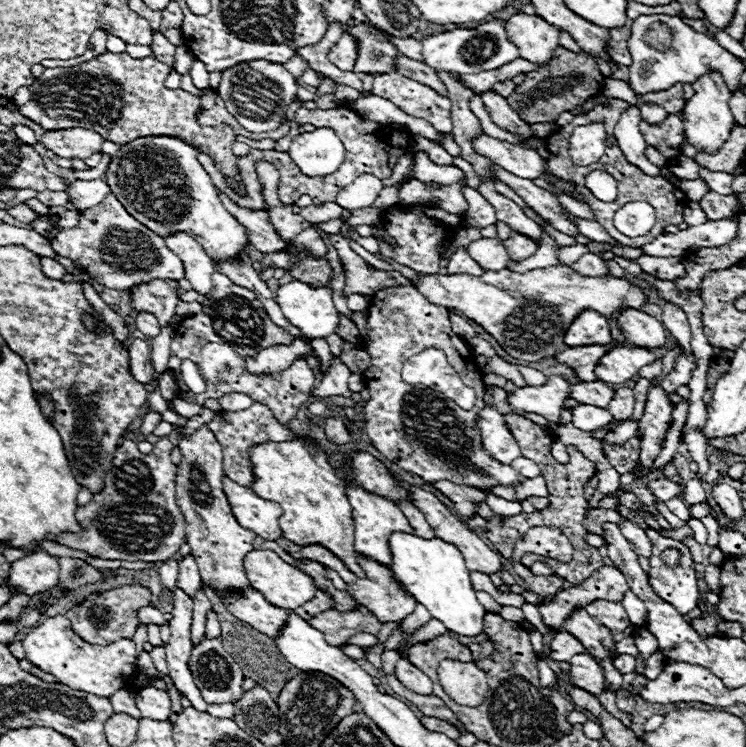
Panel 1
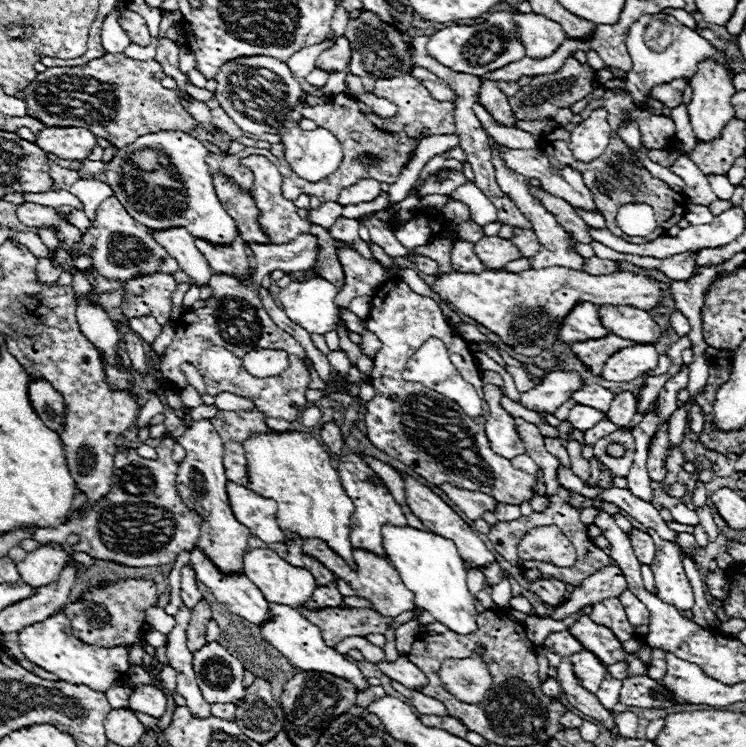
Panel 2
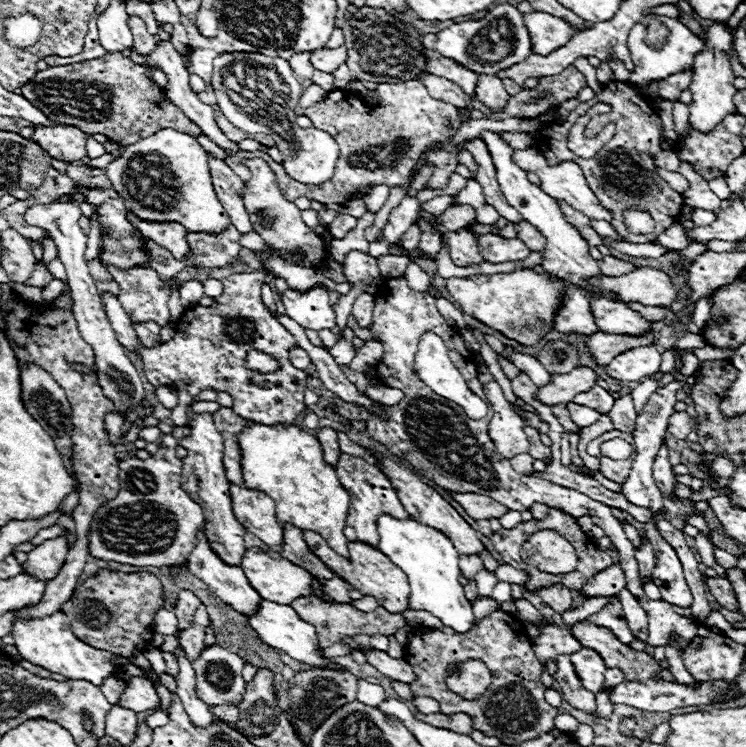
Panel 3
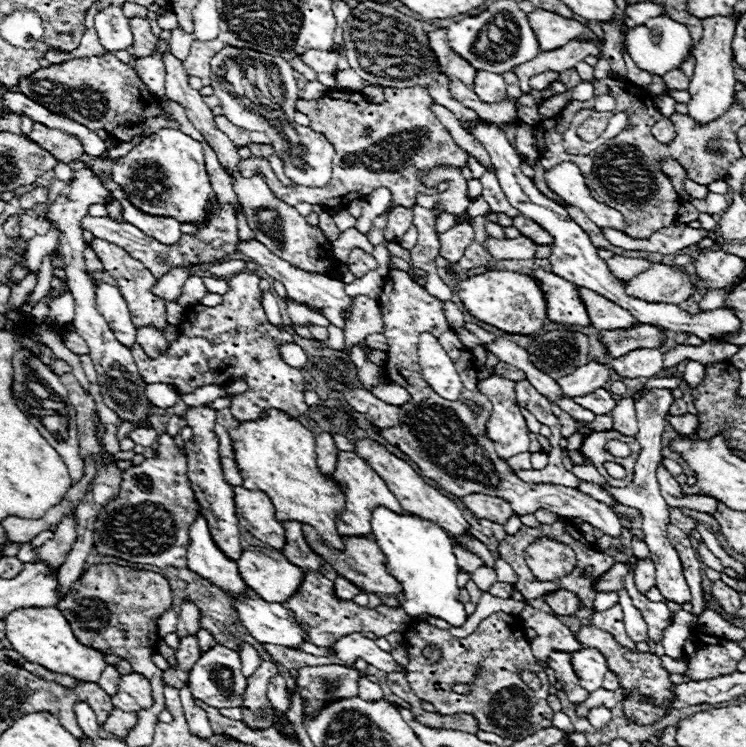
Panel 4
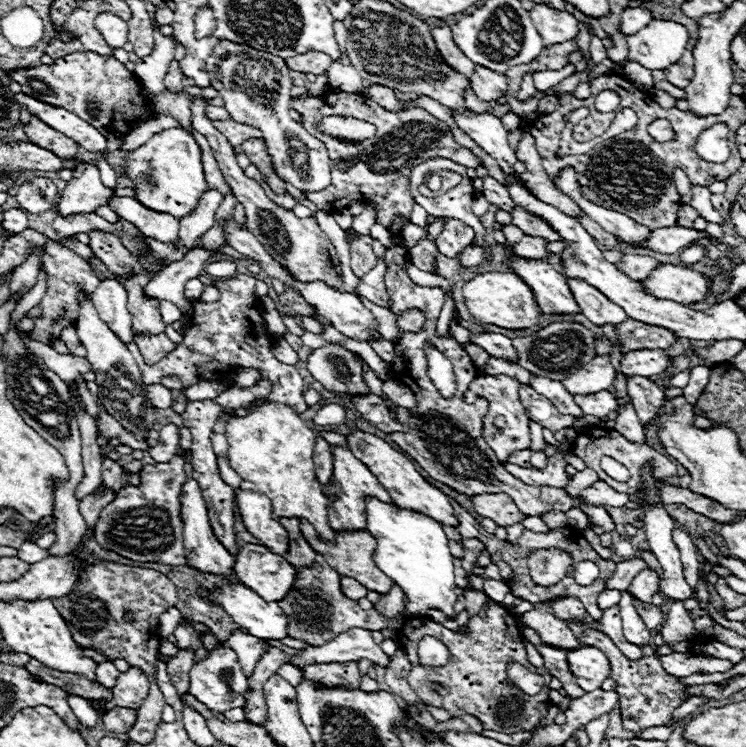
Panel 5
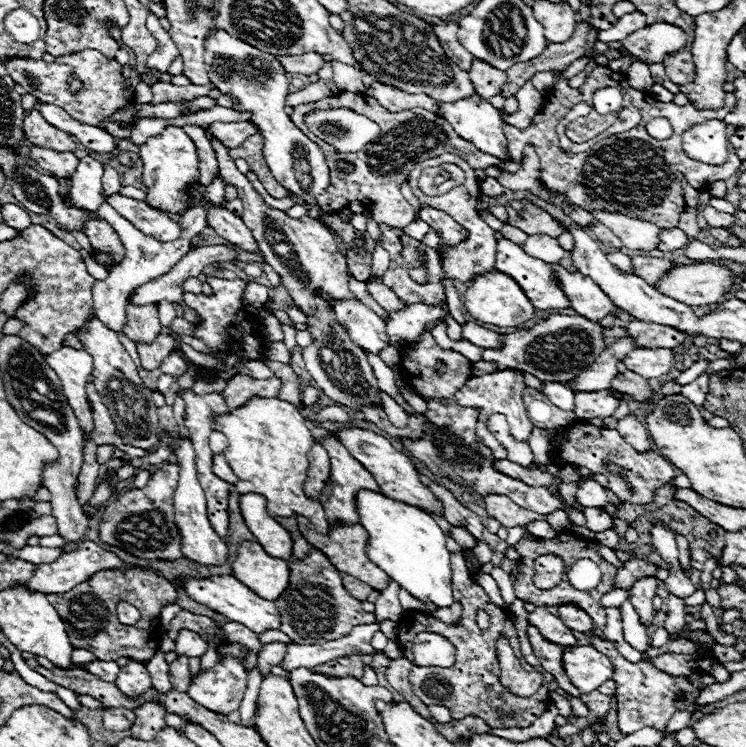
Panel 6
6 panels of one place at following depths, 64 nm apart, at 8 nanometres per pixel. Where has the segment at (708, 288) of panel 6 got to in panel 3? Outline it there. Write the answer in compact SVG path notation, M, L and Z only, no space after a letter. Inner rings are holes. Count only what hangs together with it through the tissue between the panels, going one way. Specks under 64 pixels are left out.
M638 268L624 276L594 276L588 282L602 290L616 292L622 302L668 306L676 300L676 288L670 276L654 268Z

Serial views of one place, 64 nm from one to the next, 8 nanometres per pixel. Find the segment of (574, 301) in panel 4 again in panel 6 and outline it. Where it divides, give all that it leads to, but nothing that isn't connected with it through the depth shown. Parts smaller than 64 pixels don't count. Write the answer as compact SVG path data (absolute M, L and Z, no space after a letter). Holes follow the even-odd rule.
M502 238L498 240L498 248L496 248L496 264L494 264L496 270L504 272L504 274L510 274L520 286L522 290L528 294L528 298L532 300L532 304L538 308L538 310L556 310L556 308L570 308L570 300L564 296L562 288L560 288L560 282L558 278L554 276L552 272L552 266L538 260L538 258L532 258L528 256L518 244Z

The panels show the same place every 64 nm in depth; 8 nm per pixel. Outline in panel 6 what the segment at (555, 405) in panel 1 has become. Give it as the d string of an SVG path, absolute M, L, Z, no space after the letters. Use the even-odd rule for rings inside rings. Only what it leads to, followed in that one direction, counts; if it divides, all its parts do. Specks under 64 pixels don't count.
M630 338L616 340L608 350L604 350L592 366L588 366L584 372L580 372L574 380L568 382L568 386L574 392L598 392L598 390L610 390L614 376L618 374L616 362L622 360L630 350L636 349Z

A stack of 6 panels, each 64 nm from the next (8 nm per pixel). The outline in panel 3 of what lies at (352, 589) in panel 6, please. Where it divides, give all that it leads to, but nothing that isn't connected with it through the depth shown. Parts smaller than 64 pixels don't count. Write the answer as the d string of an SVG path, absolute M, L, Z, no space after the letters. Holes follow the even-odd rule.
M332 578L332 580L326 580L326 584L322 588L322 598L328 602L346 604L346 602L350 602L348 590L352 590L352 586L348 582L344 582L340 578Z

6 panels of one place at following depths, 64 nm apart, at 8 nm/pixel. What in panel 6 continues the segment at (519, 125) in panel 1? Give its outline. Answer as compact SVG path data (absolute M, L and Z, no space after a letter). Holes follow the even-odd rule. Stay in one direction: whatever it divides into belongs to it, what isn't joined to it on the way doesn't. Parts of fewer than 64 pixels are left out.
M474 60L468 74L476 94L484 96L484 100L490 100L502 92L502 86L506 80L506 74L502 70L496 70L490 64L484 64L482 60Z

